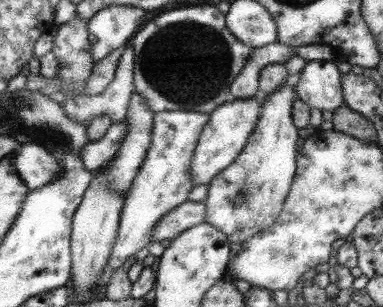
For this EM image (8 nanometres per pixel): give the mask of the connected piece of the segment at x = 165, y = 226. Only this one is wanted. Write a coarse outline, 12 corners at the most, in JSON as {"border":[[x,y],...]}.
{"border":[[187,201],[163,217],[152,242],[175,239],[206,222],[204,201]]}

